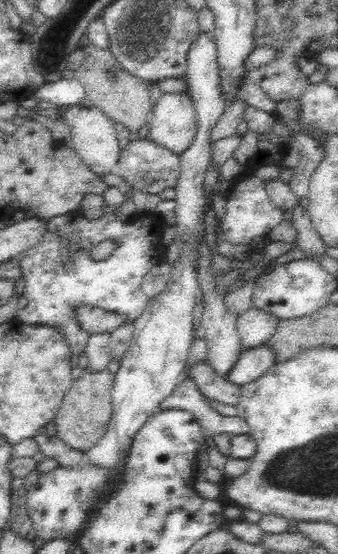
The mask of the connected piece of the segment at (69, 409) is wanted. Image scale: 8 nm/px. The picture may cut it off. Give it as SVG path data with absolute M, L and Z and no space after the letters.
M108 370L102 372L87 371L82 378L74 379L72 386L63 398L55 422L55 435L70 449L86 454L102 439L108 429L113 414L111 392L115 373Z

